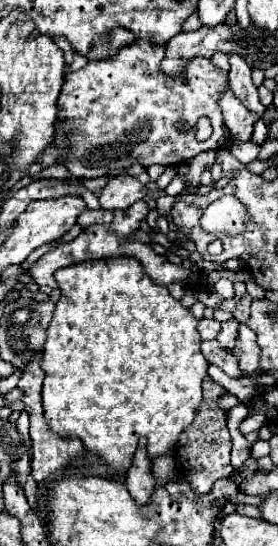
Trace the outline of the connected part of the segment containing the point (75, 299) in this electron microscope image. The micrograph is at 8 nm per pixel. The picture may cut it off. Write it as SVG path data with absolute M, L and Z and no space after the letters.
M110 258L110 260L94 260L94 262L82 262L82 264L74 264L74 266L66 266L60 268L56 272L56 282L62 290L62 298L56 302L56 310L54 310L54 318L46 330L48 338L44 344L44 356L42 356L42 370L46 372L44 378L44 388L42 388L42 402L44 402L44 418L50 426L50 430L62 438L80 438L84 448L100 458L104 464L108 464L114 470L128 470L134 450L138 446L138 440L144 436L148 440L146 444L146 452L148 458L154 460L158 456L168 454L176 442L178 436L182 434L184 428L188 428L194 422L196 410L202 402L202 380L206 378L206 370L208 370L208 362L200 352L200 334L196 332L198 320L192 316L192 312L188 308L184 308L178 300L174 300L166 286L158 286L154 284L148 274L142 270L140 262L136 258Z

